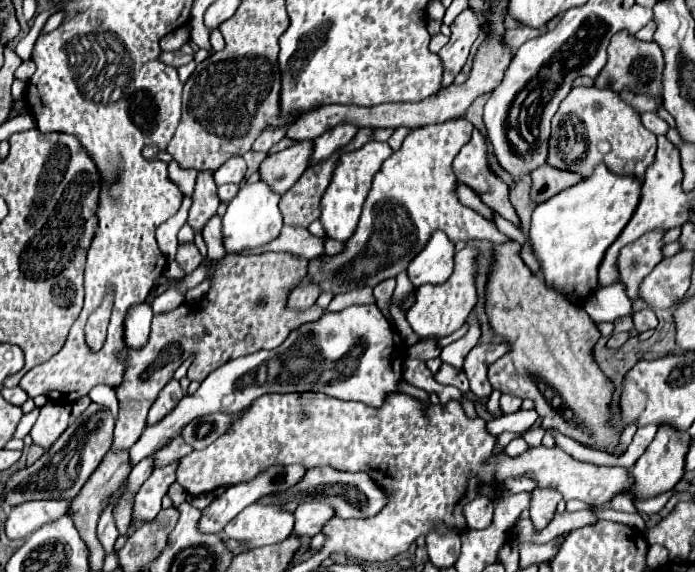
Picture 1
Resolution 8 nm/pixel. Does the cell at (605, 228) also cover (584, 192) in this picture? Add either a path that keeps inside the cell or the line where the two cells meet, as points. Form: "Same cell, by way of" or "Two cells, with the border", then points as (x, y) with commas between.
Same cell, by way of (593, 212)

